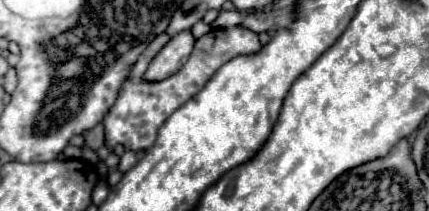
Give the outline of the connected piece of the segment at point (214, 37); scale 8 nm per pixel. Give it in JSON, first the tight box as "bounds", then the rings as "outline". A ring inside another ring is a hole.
{"bounds":[103,26,261,150],"outline":[[[233,26],[233,28],[213,28],[205,36],[201,36],[195,42],[193,54],[187,60],[187,64],[173,76],[169,76],[163,82],[131,82],[127,80],[123,90],[117,96],[115,106],[107,112],[103,126],[105,126],[105,146],[113,150],[117,144],[121,144],[125,150],[149,150],[153,146],[153,138],[157,138],[157,130],[163,126],[163,122],[181,108],[193,94],[201,92],[205,88],[205,82],[229,60],[245,54],[257,54],[261,50],[257,32],[245,28],[245,26]]]}

